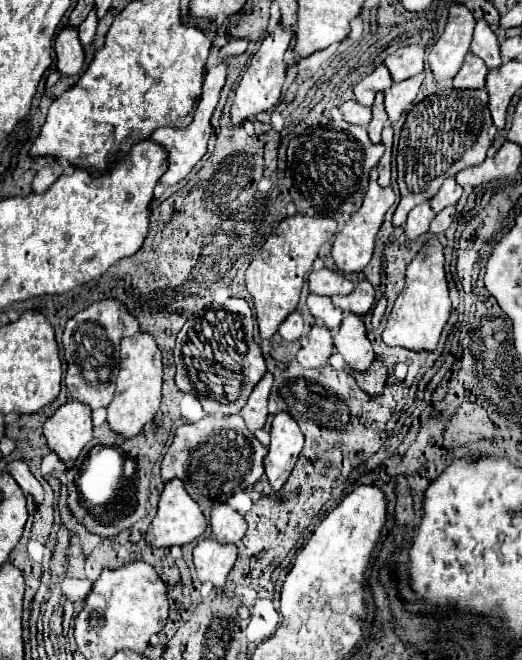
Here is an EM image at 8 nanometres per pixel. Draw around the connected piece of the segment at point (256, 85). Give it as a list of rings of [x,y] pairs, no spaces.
[[[278,26],[274,34],[268,34],[262,42],[262,46],[258,48],[258,52],[252,56],[250,60],[250,66],[248,70],[244,72],[242,80],[238,82],[238,88],[236,88],[236,100],[230,108],[230,118],[234,122],[234,126],[240,126],[244,120],[260,114],[260,112],[266,112],[266,110],[272,110],[278,100],[280,100],[280,90],[282,90],[282,84],[284,84],[284,78],[286,78],[286,62],[284,62],[284,52],[288,50],[288,44],[292,40],[292,34],[284,28],[284,26]]]

